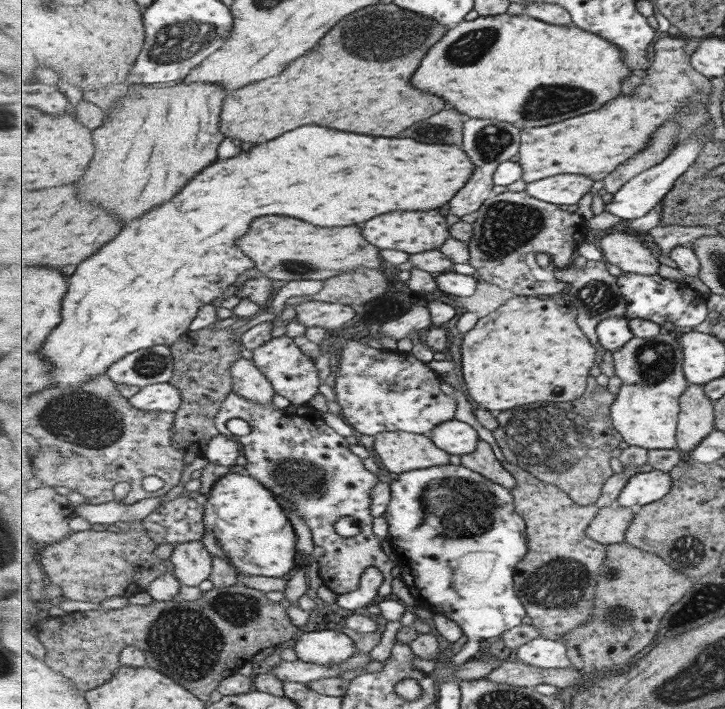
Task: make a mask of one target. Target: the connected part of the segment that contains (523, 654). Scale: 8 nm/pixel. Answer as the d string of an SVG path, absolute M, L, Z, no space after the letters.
M539 637L512 651L513 658L539 668L567 668L572 666L568 647L563 641Z

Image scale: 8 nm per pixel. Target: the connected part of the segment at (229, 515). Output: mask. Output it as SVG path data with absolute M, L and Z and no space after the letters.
M239 473L227 474L213 486L206 500L207 533L219 540L237 570L248 575L282 579L297 566L298 535L288 507L259 479Z

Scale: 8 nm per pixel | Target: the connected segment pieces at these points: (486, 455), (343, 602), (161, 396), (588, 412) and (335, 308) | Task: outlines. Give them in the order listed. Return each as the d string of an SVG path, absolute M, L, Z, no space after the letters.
M480 440L478 449L474 453L465 454L460 458L463 466L470 467L471 470L479 471L483 476L491 481L499 483L501 486L513 489L517 486L514 474L497 460L493 448L485 440Z
M369 567L361 576L359 588L353 592L347 592L347 594L338 594L335 603L339 604L341 608L351 611L365 608L367 604L377 602L380 599L378 589L384 583L382 573L375 567Z
M152 384L141 388L135 396L130 398L131 405L144 411L177 412L183 404L181 389L173 384Z
M591 376L583 398L553 408L549 404L533 404L507 410L499 414L501 426L492 434L511 464L562 488L580 506L595 505L602 497L603 486L613 477L611 452L618 450L624 441L609 414L616 397L617 394L611 394L607 386L600 386Z
M304 302L295 309L295 320L305 327L318 326L327 333L339 331L345 324L349 324L356 314L351 306L329 302Z

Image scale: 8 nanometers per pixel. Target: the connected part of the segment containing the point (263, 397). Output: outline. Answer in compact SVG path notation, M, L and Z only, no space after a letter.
M241 357L231 367L233 390L259 405L273 402L275 389L253 359Z

